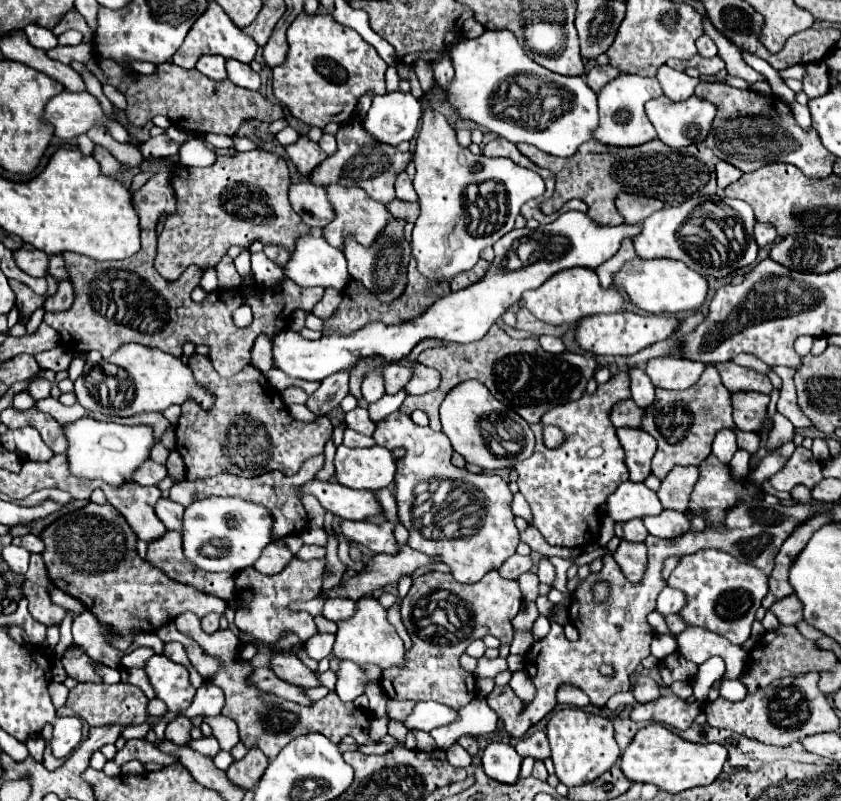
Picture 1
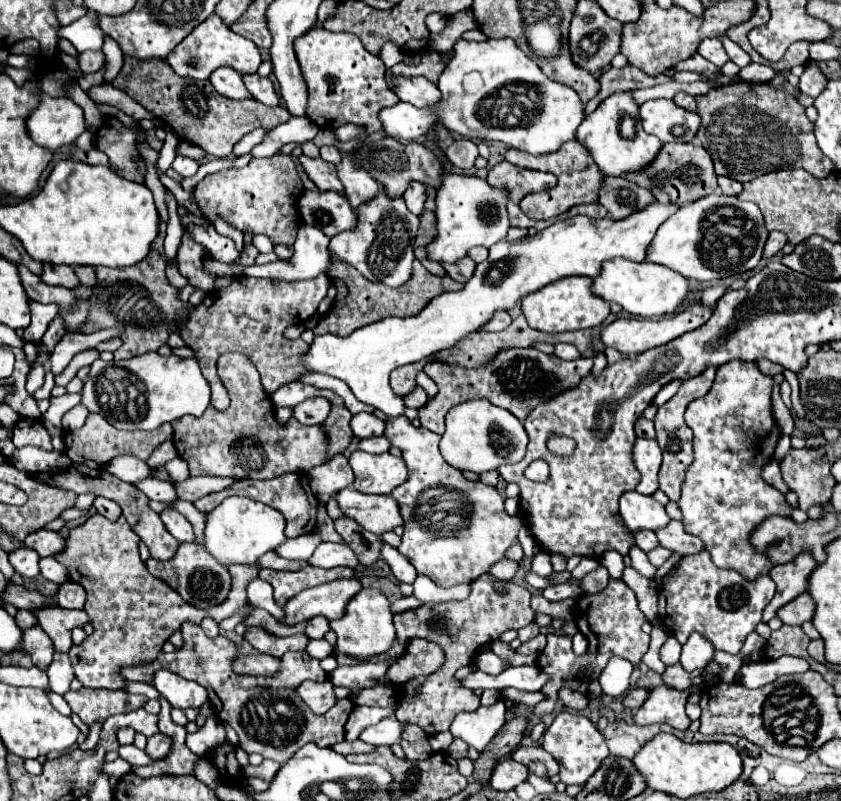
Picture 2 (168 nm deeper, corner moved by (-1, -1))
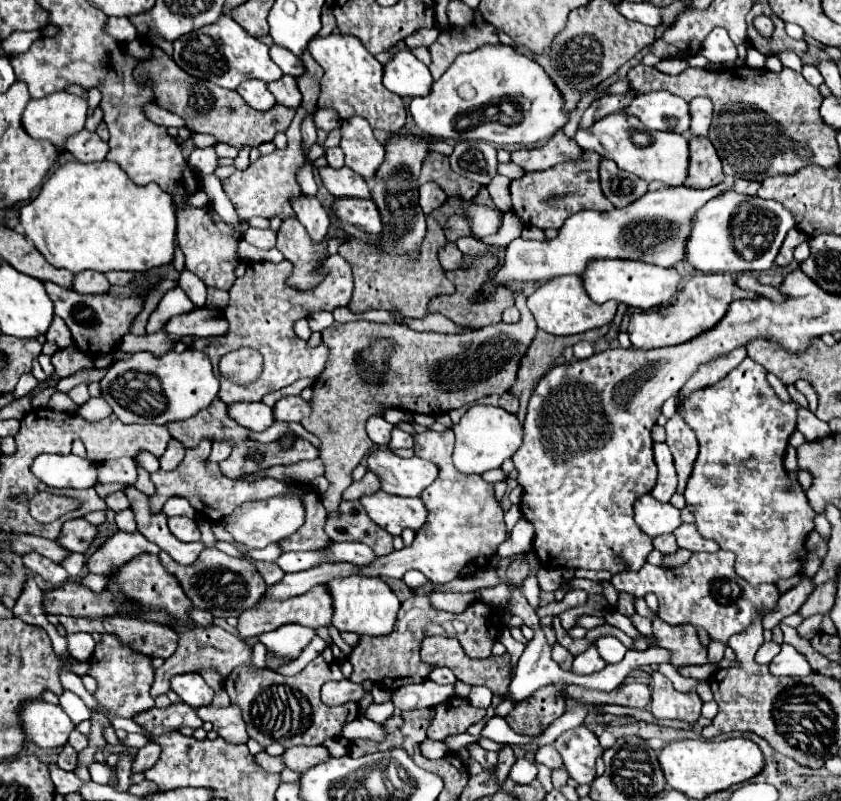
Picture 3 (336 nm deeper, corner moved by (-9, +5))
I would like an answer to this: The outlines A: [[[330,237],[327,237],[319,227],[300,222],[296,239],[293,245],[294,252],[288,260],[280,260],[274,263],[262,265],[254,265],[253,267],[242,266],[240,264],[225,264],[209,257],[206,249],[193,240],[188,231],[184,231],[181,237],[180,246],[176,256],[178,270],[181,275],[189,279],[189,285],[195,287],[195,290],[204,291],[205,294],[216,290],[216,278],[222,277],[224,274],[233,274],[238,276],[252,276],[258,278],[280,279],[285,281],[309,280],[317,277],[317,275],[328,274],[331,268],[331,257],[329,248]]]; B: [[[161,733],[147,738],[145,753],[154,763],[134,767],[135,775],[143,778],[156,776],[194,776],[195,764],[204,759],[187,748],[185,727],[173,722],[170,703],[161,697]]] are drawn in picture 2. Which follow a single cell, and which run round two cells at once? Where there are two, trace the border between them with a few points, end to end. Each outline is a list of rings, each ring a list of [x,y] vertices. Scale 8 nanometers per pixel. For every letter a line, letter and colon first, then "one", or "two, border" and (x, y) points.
A: two, border (208, 256), (204, 260), (203, 265), (215, 278)
B: two, border (161, 734), (165, 734), (170, 738), (170, 748), (164, 756), (154, 762)

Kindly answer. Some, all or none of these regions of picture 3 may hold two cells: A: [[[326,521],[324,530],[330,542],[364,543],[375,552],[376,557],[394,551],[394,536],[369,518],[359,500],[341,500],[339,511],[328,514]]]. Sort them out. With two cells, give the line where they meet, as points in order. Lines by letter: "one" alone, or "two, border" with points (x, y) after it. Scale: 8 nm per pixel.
A: one

